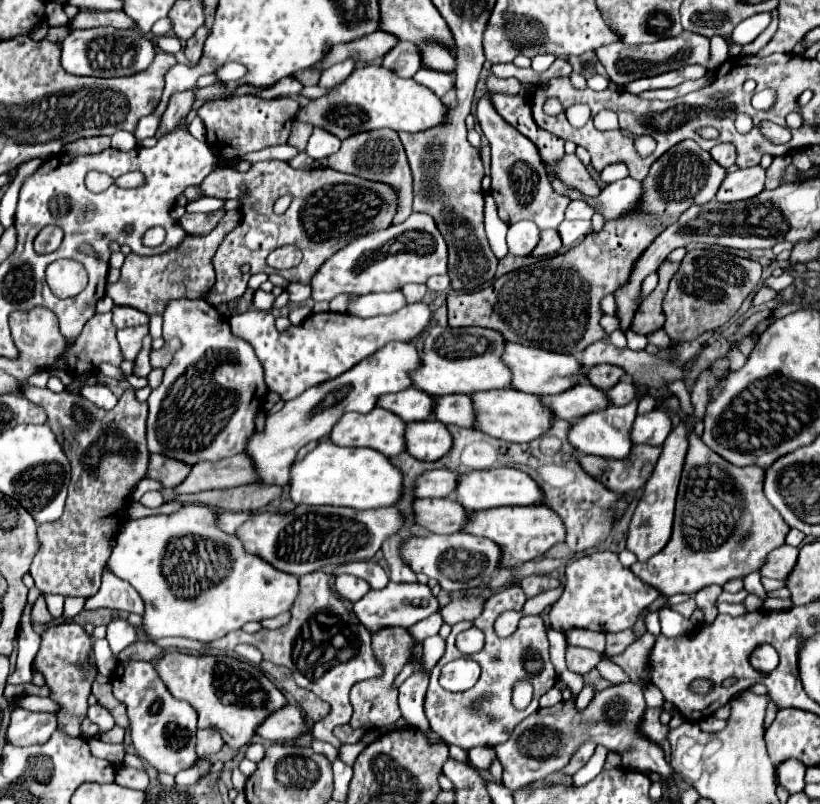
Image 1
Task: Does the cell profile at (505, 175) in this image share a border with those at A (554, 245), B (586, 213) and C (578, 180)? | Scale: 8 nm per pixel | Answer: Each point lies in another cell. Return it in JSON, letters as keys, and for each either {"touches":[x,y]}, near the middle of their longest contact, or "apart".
{"A":{"touches":[548,229]},"B":{"touches":[565,210]},"C":{"touches":[546,170]}}

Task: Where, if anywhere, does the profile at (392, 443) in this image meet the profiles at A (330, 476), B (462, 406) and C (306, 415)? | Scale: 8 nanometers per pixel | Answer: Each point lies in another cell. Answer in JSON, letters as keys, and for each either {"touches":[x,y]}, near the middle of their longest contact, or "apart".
{"A":{"touches":[358,447]},"B":"apart","C":{"touches":[344,414]}}

